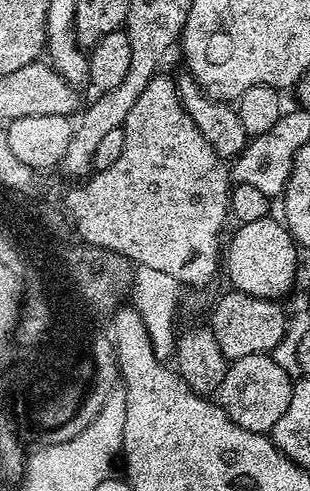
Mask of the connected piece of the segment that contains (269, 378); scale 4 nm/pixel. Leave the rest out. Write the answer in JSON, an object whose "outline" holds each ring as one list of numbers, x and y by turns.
{"outline":[[248,354,239,360,229,361,224,382,218,388,216,396,232,422,244,426,244,430,269,433,288,408,294,390,292,377,274,358,270,354]]}

